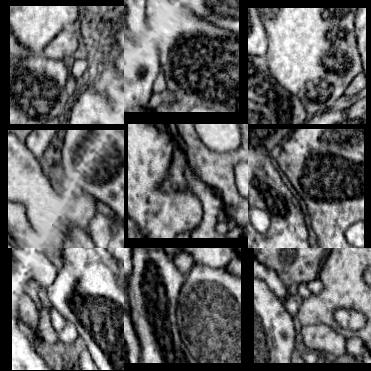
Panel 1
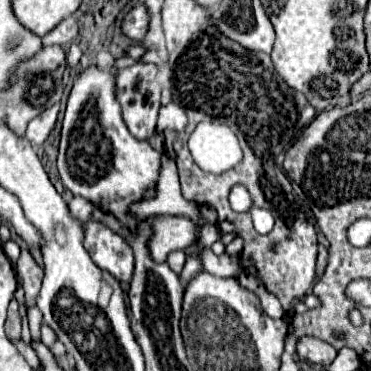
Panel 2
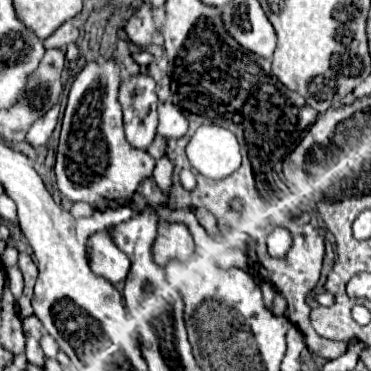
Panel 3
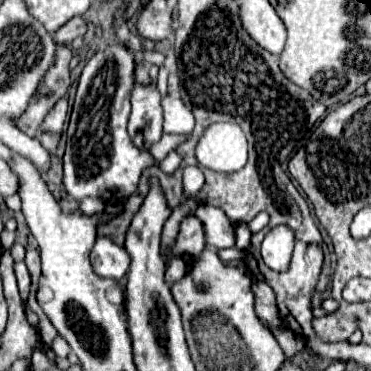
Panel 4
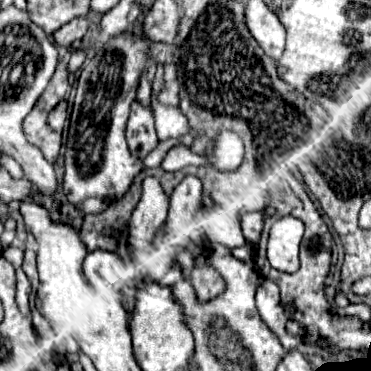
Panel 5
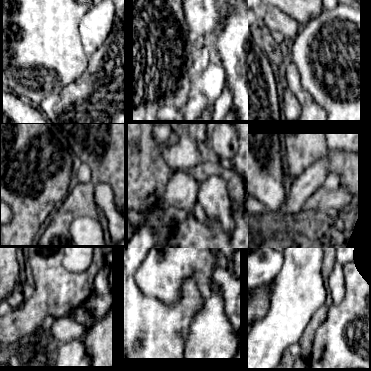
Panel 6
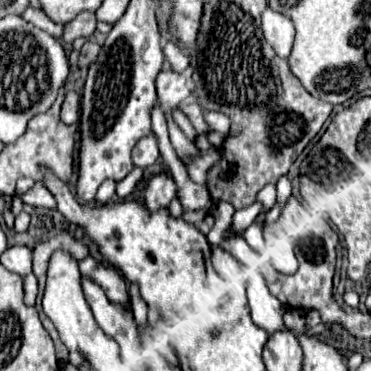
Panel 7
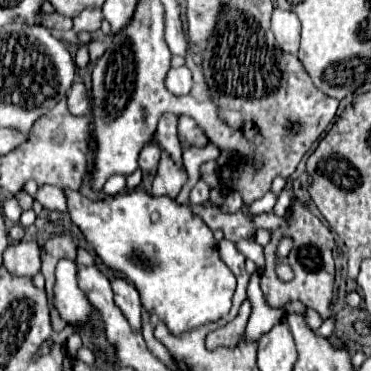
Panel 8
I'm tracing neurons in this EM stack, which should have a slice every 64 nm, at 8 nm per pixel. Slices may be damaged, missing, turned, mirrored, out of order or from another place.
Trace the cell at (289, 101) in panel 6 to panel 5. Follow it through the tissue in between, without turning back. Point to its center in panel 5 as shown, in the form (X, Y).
(57, 117)

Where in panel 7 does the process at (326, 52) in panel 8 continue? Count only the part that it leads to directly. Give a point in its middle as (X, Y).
(342, 8)

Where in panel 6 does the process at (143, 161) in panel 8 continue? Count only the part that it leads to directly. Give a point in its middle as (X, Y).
(224, 141)

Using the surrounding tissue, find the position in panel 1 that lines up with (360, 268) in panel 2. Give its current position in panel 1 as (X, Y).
(370, 253)

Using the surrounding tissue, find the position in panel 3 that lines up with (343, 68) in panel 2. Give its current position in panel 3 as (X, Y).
(339, 72)

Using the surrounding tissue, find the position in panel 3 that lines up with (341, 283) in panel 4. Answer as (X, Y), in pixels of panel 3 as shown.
(345, 279)

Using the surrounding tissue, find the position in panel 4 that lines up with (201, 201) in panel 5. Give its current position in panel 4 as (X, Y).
(205, 196)

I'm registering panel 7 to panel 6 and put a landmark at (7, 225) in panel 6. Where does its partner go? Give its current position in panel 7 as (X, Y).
(368, 223)

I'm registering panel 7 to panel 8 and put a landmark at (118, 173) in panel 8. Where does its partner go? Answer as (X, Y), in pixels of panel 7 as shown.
(114, 177)

